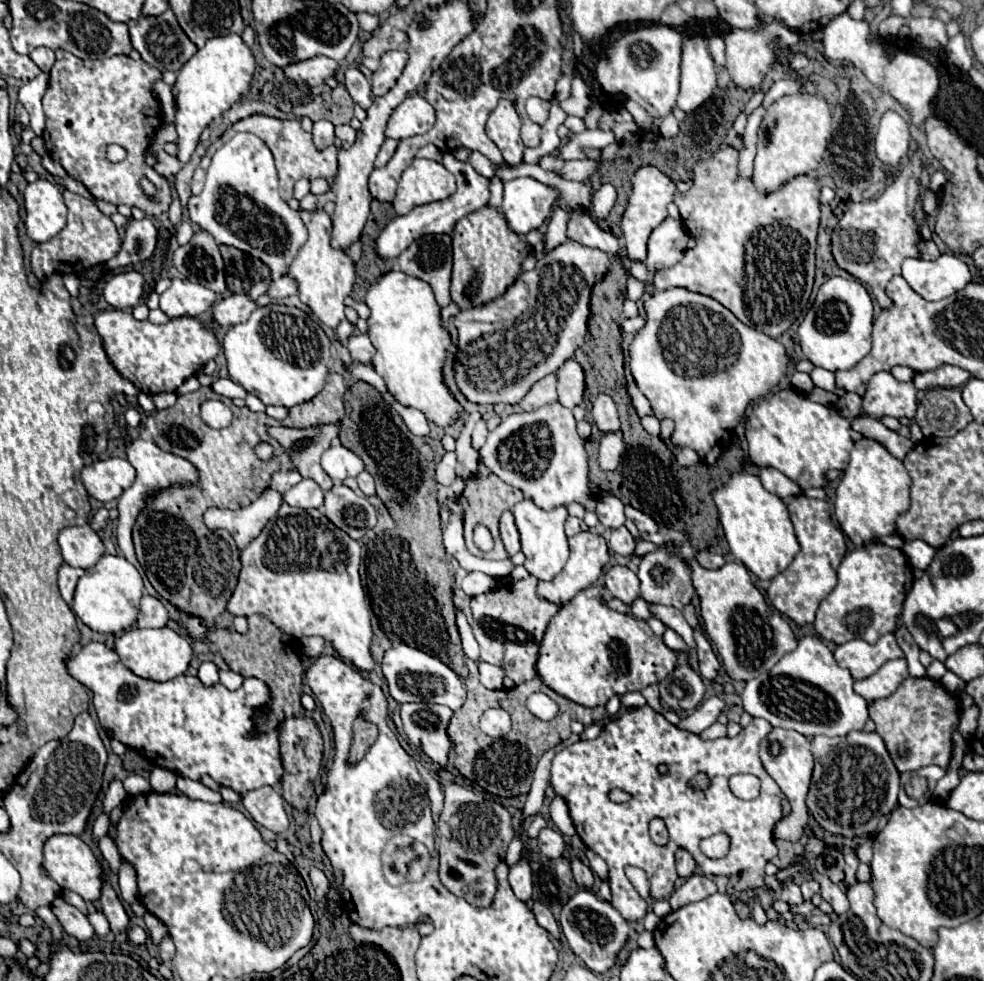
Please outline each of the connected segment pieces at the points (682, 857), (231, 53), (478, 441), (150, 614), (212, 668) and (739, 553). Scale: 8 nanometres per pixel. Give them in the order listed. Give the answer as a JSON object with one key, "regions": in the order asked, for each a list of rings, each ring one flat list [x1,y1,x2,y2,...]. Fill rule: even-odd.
{"regions":[[[680,849,676,851,676,871,680,877,690,877,696,869,696,861,692,859,692,855,688,855,688,851]],[[240,35,212,37,198,49,198,53,178,71,178,81,172,87,176,95,176,131,178,131,178,159,188,161,194,153,200,133,210,125,216,115,222,115,250,93,252,75,256,69,256,59]],[[478,421,474,425,474,431,472,431,472,447,474,449,480,449,486,441,486,435,488,435,488,429,486,429,486,423,484,421]],[[144,595,140,601,140,615,138,615,138,627,164,627,168,623,168,611,164,605,152,597]],[[204,661,200,667,198,667,198,677,204,685,212,685,218,681,218,667,214,661]],[[732,475,730,481,714,493,714,503,718,505,720,523,724,527,732,555,742,561,756,577,774,579,800,551,784,501,778,495,768,493,756,475]]]}

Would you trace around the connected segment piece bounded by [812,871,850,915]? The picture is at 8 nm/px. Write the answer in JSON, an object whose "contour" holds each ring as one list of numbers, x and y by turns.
{"contour":[[812,871,812,877,820,883,822,899,826,899,834,907,834,913,842,915,842,913,846,913,850,909,850,903,848,903,846,893,836,883,832,883,826,875,816,875,816,871]]}

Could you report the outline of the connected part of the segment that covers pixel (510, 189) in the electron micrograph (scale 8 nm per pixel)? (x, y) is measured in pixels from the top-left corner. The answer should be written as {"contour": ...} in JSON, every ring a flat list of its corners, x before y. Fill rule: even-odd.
{"contour":[[520,177,504,183,504,199,500,211,514,233,526,235,528,231,540,229,544,225,556,199,556,189,542,185,536,179]]}

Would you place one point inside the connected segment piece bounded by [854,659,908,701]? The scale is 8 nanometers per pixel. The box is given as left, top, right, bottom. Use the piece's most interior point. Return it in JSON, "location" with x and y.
{"location":[884,683]}

